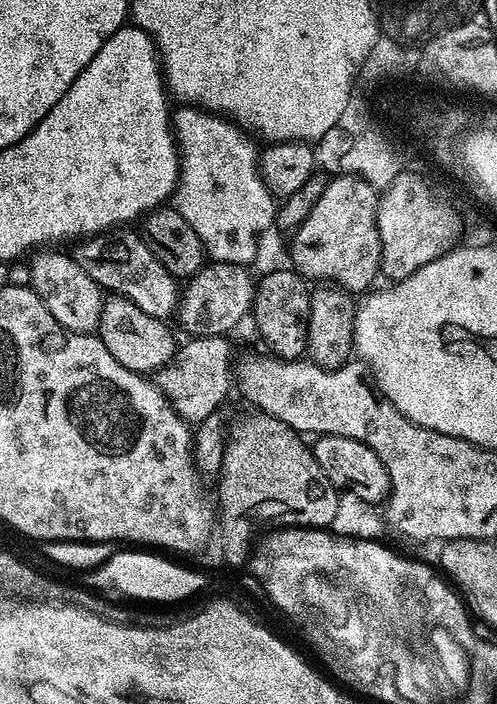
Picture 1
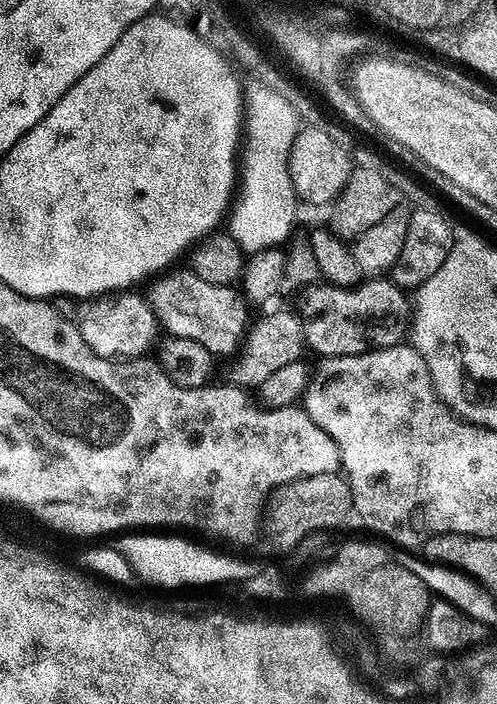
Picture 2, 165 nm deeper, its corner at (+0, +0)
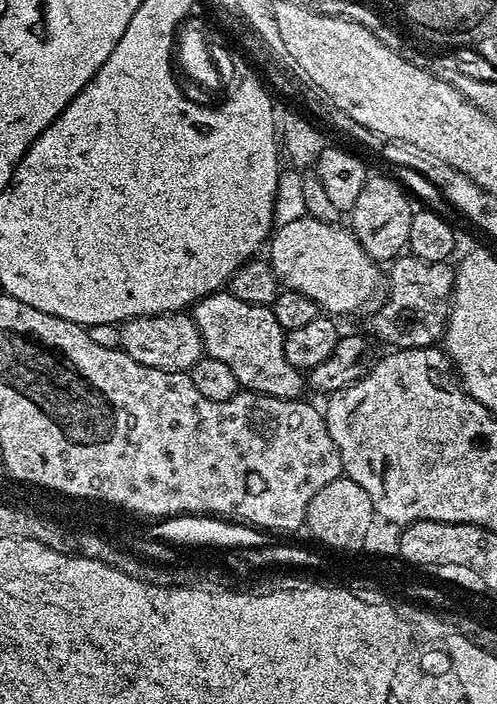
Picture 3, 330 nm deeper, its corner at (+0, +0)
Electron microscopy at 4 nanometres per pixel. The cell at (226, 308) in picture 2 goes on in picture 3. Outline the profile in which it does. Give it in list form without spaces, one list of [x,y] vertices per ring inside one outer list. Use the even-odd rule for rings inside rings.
[[[221,290],[196,301],[190,315],[204,340],[205,353],[218,358],[218,362],[226,362],[230,370],[234,370],[234,378],[238,378],[241,389],[283,400],[295,400],[303,393],[300,391],[305,391],[305,377],[301,369],[290,366],[286,358],[286,332],[280,327],[278,318],[274,318],[271,307],[251,304]]]

